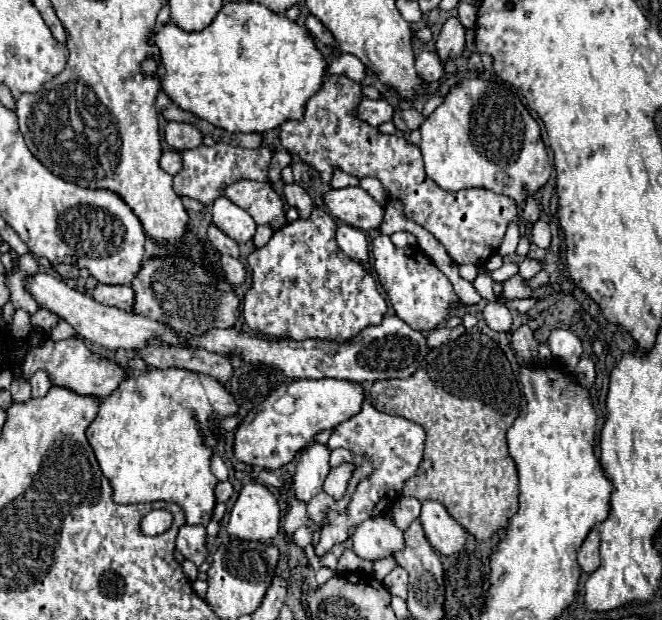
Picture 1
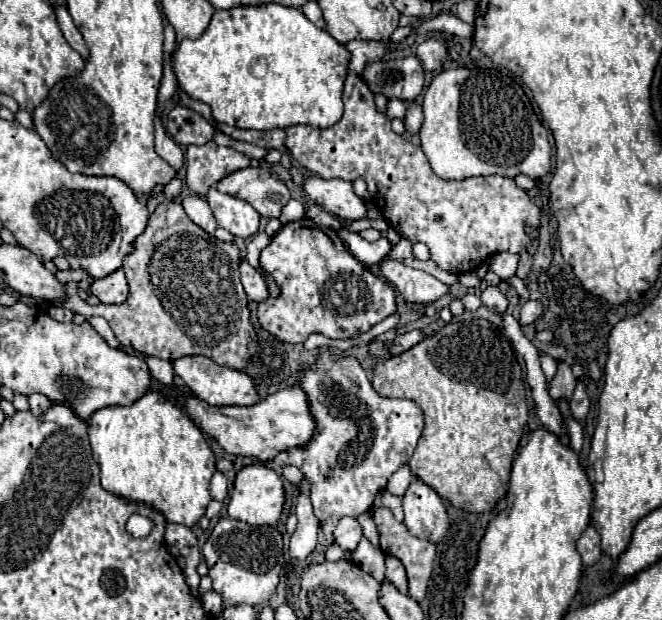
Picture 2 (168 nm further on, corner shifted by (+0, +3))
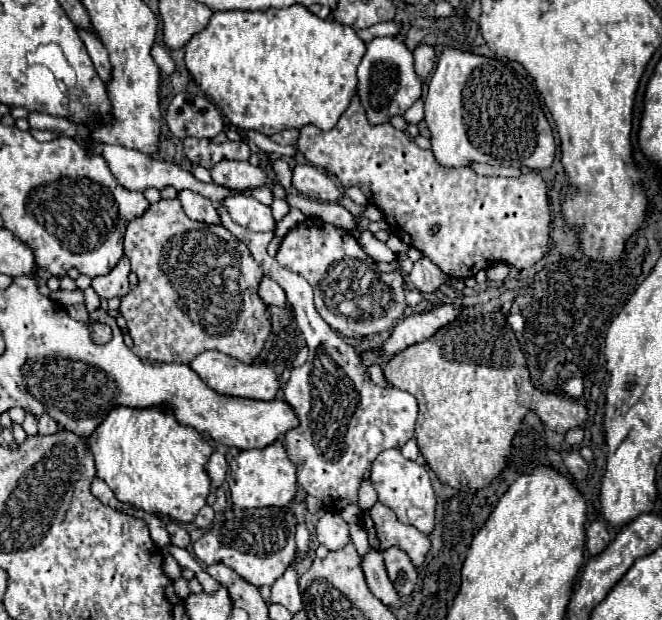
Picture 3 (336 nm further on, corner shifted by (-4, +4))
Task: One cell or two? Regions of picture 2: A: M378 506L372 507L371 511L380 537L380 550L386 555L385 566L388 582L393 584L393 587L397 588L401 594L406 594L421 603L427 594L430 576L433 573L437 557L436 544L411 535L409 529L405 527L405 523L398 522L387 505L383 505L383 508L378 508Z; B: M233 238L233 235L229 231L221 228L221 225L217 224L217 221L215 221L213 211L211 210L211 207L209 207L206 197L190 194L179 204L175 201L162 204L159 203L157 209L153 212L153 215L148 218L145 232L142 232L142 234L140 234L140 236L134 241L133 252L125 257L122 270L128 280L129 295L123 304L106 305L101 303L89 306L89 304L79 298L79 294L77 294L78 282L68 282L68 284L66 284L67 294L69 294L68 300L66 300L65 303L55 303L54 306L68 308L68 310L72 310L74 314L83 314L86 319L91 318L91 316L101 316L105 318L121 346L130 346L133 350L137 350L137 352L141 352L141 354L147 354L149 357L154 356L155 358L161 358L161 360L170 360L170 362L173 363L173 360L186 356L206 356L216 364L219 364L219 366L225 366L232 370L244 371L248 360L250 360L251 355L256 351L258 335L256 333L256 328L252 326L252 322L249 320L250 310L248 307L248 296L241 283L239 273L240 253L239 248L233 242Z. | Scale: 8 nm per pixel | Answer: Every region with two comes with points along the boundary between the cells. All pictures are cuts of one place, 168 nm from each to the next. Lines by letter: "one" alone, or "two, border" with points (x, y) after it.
A: two, border (386, 555), (394, 555), (404, 567), (408, 594)
B: two, border (182, 203), (181, 205), (186, 215), (191, 220), (218, 239), (232, 242)

